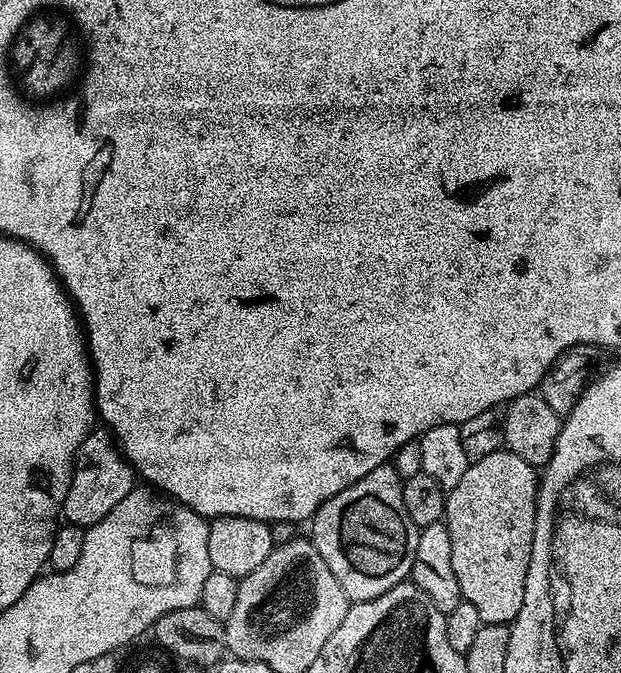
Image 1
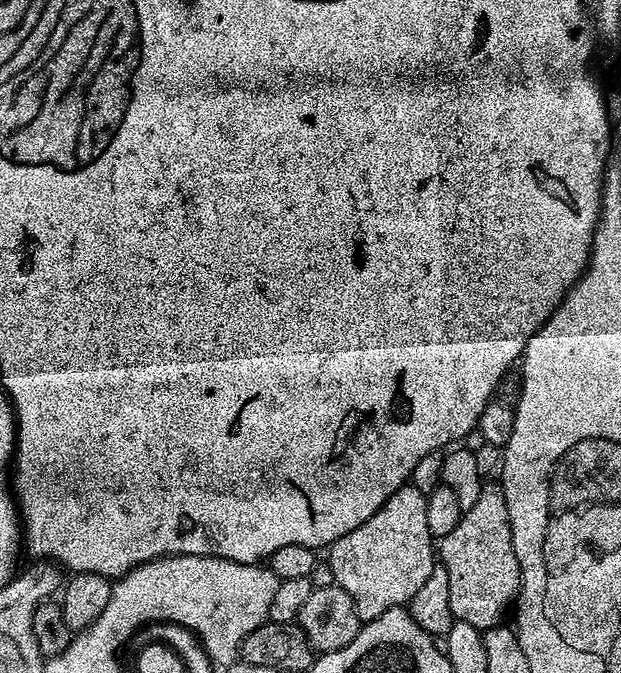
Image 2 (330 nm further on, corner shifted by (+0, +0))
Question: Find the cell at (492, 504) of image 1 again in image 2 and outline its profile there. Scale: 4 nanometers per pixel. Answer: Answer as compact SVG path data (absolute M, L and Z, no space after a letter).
M485 483L478 494L478 502L474 502L470 510L461 512L458 526L454 526L450 534L439 537L438 564L446 570L446 578L450 578L450 610L453 621L470 622L470 626L487 630L497 627L507 612L509 615L520 595L520 563L514 554L510 510L506 510L506 498L499 483Z

